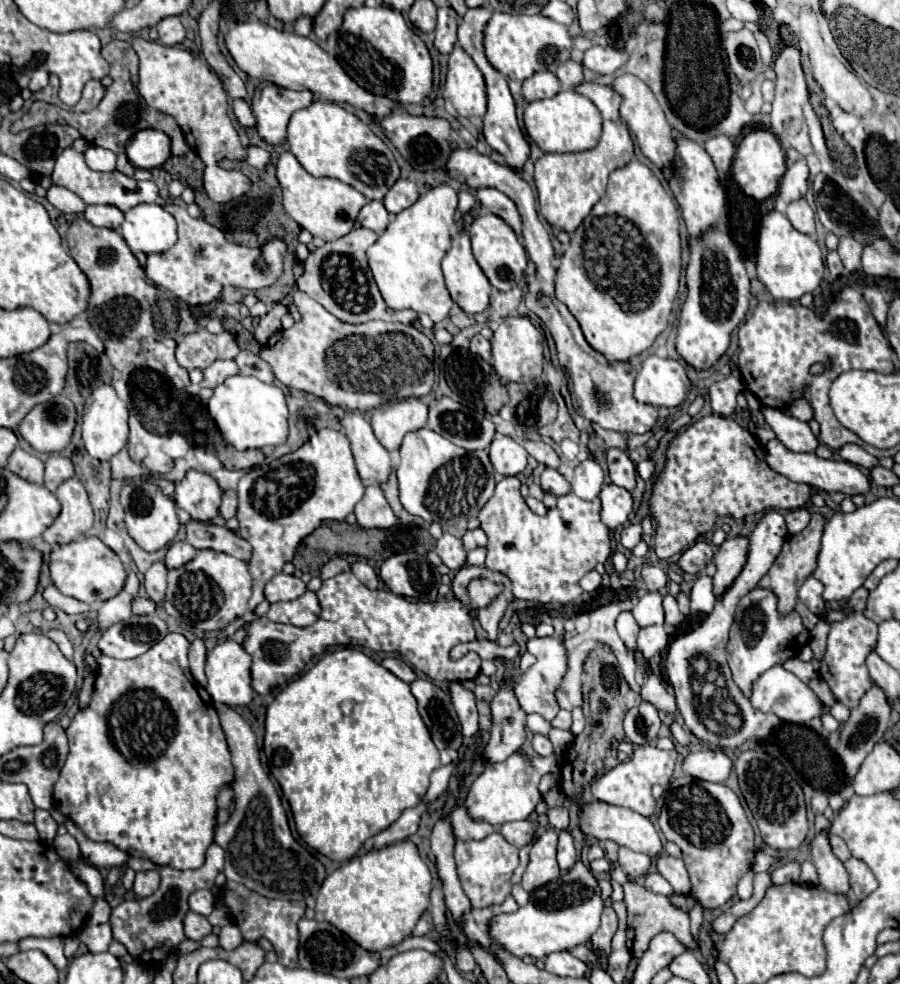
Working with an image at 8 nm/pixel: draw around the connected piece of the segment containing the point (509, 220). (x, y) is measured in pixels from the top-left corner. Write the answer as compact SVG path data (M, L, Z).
M480 188L480 190L476 190L476 198L488 212L500 216L522 240L522 222L520 222L516 204L504 192L500 192L496 188Z

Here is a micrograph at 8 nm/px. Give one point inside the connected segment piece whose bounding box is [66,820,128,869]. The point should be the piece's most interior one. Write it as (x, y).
(107, 855)

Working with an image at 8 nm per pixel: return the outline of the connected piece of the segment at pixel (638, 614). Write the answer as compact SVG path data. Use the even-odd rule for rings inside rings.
M646 592L638 598L638 604L632 610L634 620L640 628L652 624L664 624L664 610L662 610L662 594L660 592Z

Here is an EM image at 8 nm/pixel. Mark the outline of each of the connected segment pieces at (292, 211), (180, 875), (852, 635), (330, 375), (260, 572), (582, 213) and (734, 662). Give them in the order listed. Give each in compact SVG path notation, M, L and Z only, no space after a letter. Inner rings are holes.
M290 150L280 154L276 170L284 194L284 210L312 236L320 236L322 240L338 240L356 226L356 216L368 202L364 194L334 178L314 178L302 168Z
M216 842L210 844L210 848L206 850L206 862L202 868L176 870L170 866L164 866L160 870L160 876L162 876L160 888L152 896L138 898L132 902L120 902L118 906L112 908L110 928L112 928L114 940L124 944L128 954L140 964L158 966L158 964L166 962L172 954L176 954L178 946L186 940L184 916L190 912L188 896L202 888L212 890L216 886L214 880L216 880L218 872L222 872L222 868L224 868L224 852Z
M858 588L850 596L850 600L842 606L842 610L848 610L850 614L848 614L848 618L844 618L840 622L832 622L830 634L828 634L828 648L820 662L820 676L828 682L834 696L838 698L838 702L842 702L848 708L856 708L860 698L874 686L874 682L870 680L868 668L866 668L866 656L876 648L878 624L864 616L866 598L868 598L868 590Z
M296 292L294 302L302 314L302 320L288 330L276 332L260 350L260 358L274 368L276 378L284 386L314 394L332 406L340 406L344 410L360 410L360 412L378 408L380 404L390 400L420 398L432 390L434 344L412 324L370 320L354 326L354 324L340 322L336 316L332 316L328 310L324 310L324 306L320 306L304 292Z
M323 428L304 442L298 450L272 460L266 468L252 468L244 474L238 484L238 520L240 528L238 534L250 542L252 546L252 560L250 560L250 574L252 574L252 598L248 602L250 612L264 600L264 584L282 572L282 566L294 558L298 544L312 534L322 522L326 520L344 520L352 510L354 504L362 498L364 484L358 480L358 472L354 468L354 458L350 452L350 442L342 432L330 428Z
M604 122L602 138L596 148L572 154L544 154L534 162L534 182L538 190L540 214L552 228L572 234L590 214L592 206L604 196L608 174L626 166L634 158L634 146L624 122Z
M754 588L750 590L736 608L734 624L730 628L730 642L728 642L728 664L732 670L732 678L742 690L746 698L752 694L752 684L758 680L760 674L764 674L768 668L776 664L784 664L786 660L798 656L802 646L806 646L810 640L808 630L804 628L798 614L786 614L782 616L776 610L776 596L770 590Z

